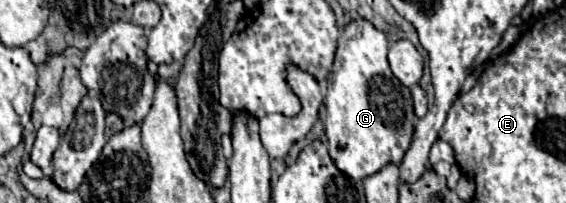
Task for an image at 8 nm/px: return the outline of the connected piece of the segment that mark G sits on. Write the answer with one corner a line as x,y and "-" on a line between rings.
356,18
338,36
336,58
326,78
324,130
334,164
350,178
362,180
376,174
388,162
400,164
414,130
412,94
392,74
388,64
388,40
366,18

